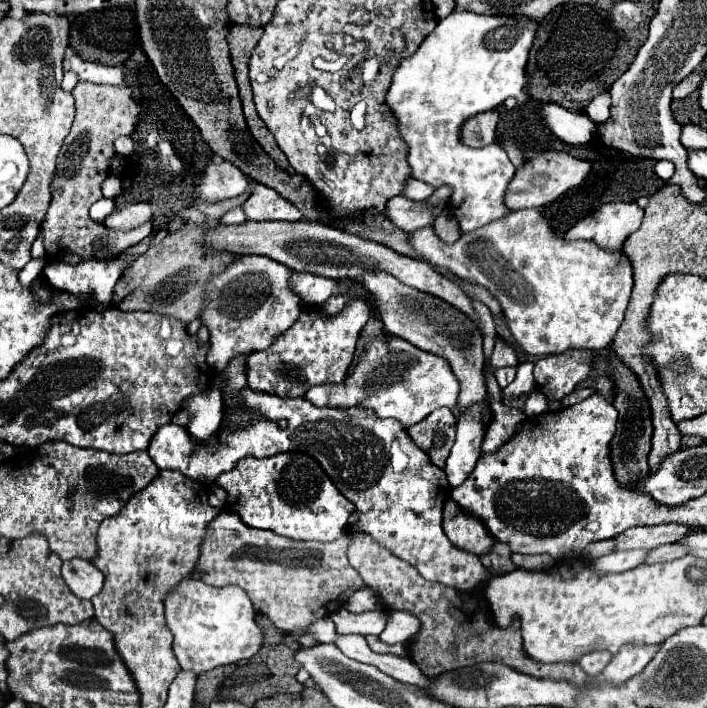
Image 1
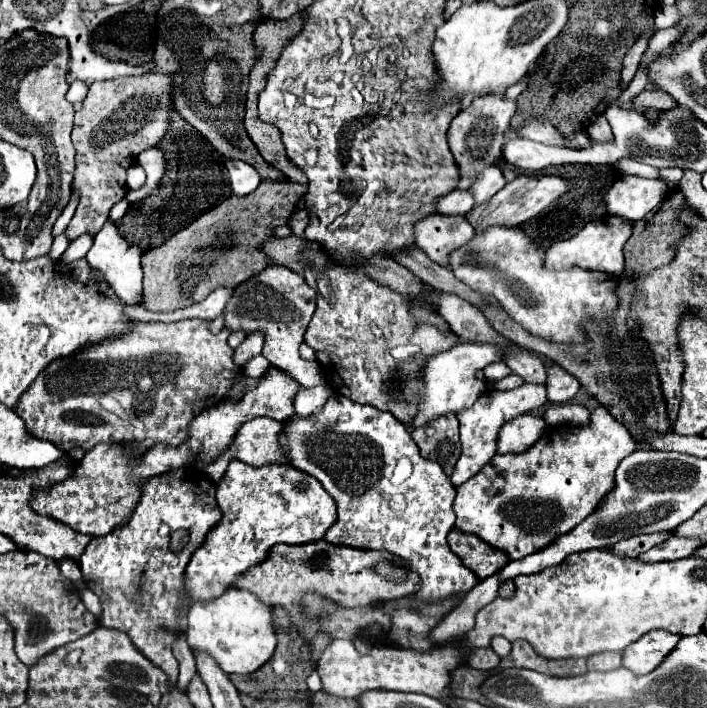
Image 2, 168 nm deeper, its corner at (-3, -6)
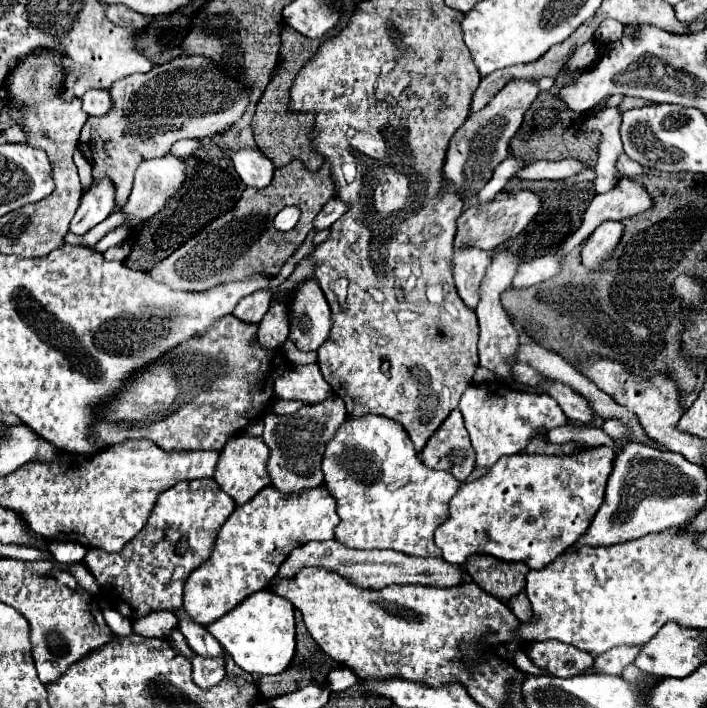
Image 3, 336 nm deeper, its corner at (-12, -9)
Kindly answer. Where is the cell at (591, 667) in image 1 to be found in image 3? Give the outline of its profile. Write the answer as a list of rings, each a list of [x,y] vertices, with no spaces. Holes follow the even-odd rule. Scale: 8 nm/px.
[[[616,646],[600,656],[596,656],[594,668],[598,674],[622,674],[622,670],[634,662],[640,646]]]

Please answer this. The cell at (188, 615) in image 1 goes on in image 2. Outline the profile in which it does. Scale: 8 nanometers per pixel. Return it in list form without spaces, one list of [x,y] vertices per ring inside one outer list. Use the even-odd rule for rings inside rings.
[[[231,587],[219,599],[211,603],[195,603],[189,613],[187,627],[187,643],[193,651],[207,651],[217,659],[219,667],[225,673],[241,673],[249,675],[265,665],[277,645],[275,625],[271,621],[273,607],[263,605],[253,593]]]

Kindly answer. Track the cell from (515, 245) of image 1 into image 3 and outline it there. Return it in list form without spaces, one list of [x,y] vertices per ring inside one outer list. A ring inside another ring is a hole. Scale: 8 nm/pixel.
[[[500,250],[498,254],[492,256],[488,268],[486,268],[486,274],[484,274],[484,280],[480,284],[480,302],[476,306],[476,314],[478,314],[478,324],[480,324],[480,342],[478,342],[478,354],[480,354],[480,366],[492,370],[500,380],[504,382],[510,382],[514,384],[516,388],[522,388],[522,390],[528,390],[528,392],[540,392],[536,386],[522,386],[522,384],[516,384],[512,378],[510,378],[510,366],[514,364],[512,356],[516,352],[516,346],[520,344],[520,336],[516,332],[516,328],[512,326],[512,320],[508,318],[508,314],[502,310],[500,306],[500,294],[508,288],[512,288],[512,278],[516,276],[518,268],[520,268],[522,260],[508,252],[508,250]]]

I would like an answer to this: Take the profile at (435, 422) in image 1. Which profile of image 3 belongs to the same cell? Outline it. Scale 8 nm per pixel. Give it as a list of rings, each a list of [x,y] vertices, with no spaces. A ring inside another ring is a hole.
[[[452,410],[420,452],[422,462],[432,470],[448,470],[464,482],[474,470],[474,450],[460,410]]]

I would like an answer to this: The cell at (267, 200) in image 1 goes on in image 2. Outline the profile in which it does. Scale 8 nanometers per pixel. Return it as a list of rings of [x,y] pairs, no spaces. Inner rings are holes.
[[[307,209],[305,211],[295,211],[293,217],[289,219],[289,227],[293,229],[293,233],[297,237],[303,237],[303,231],[305,231],[307,225],[309,225],[309,211]]]

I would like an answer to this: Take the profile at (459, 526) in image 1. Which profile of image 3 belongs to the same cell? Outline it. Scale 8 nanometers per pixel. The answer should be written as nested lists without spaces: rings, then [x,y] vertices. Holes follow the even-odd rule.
[[[474,554],[464,562],[464,570],[482,590],[506,602],[512,594],[524,590],[524,578],[530,568],[524,562],[504,562],[490,554]]]

